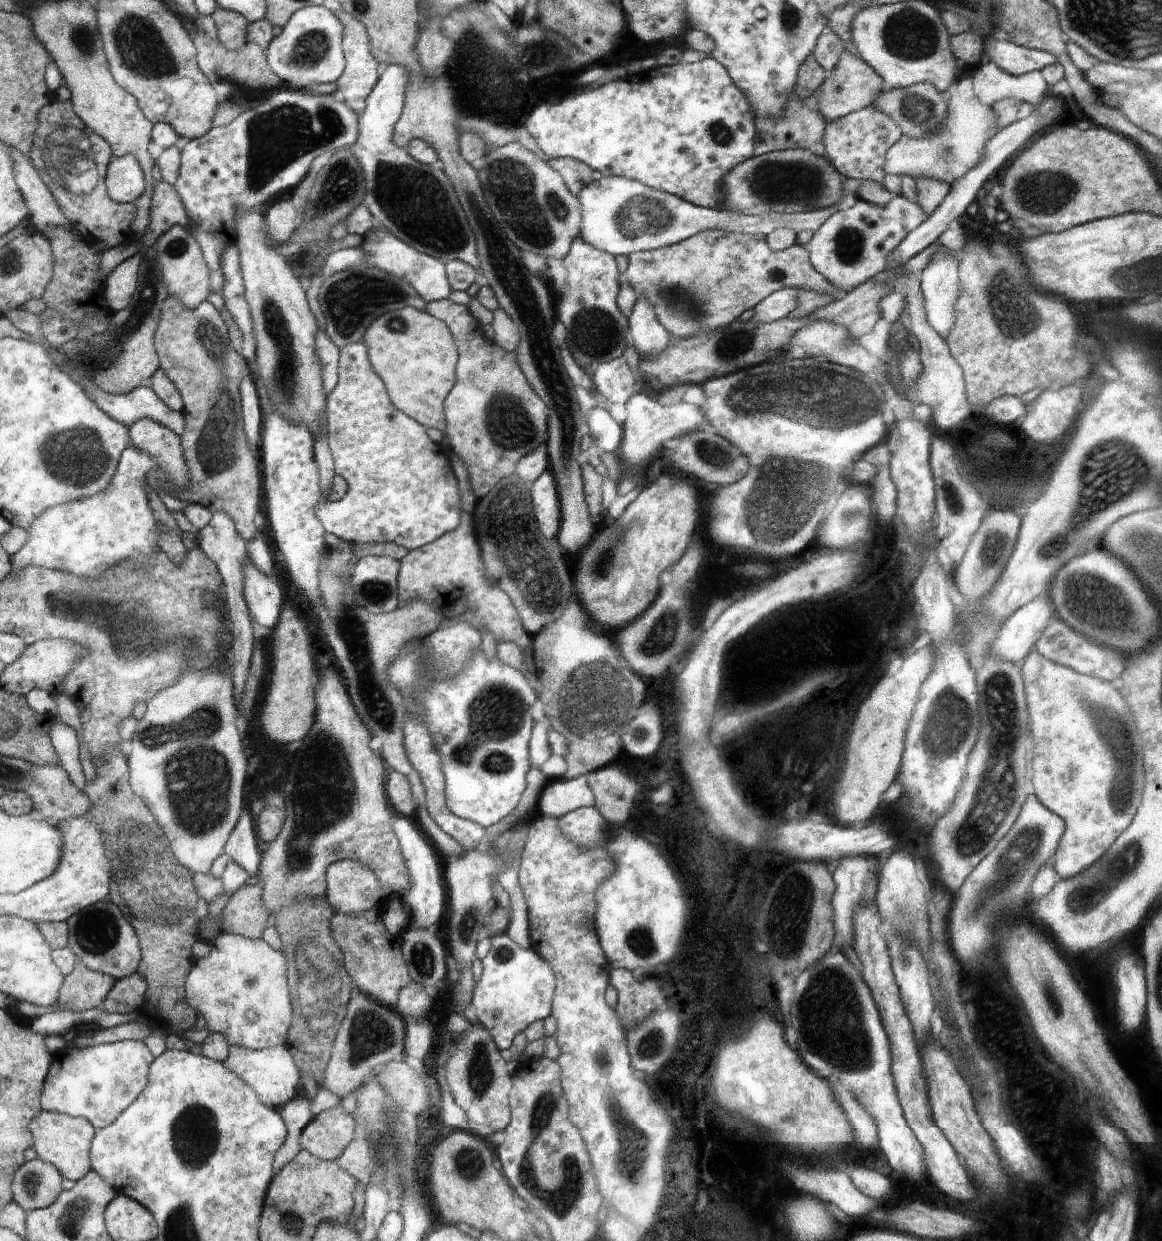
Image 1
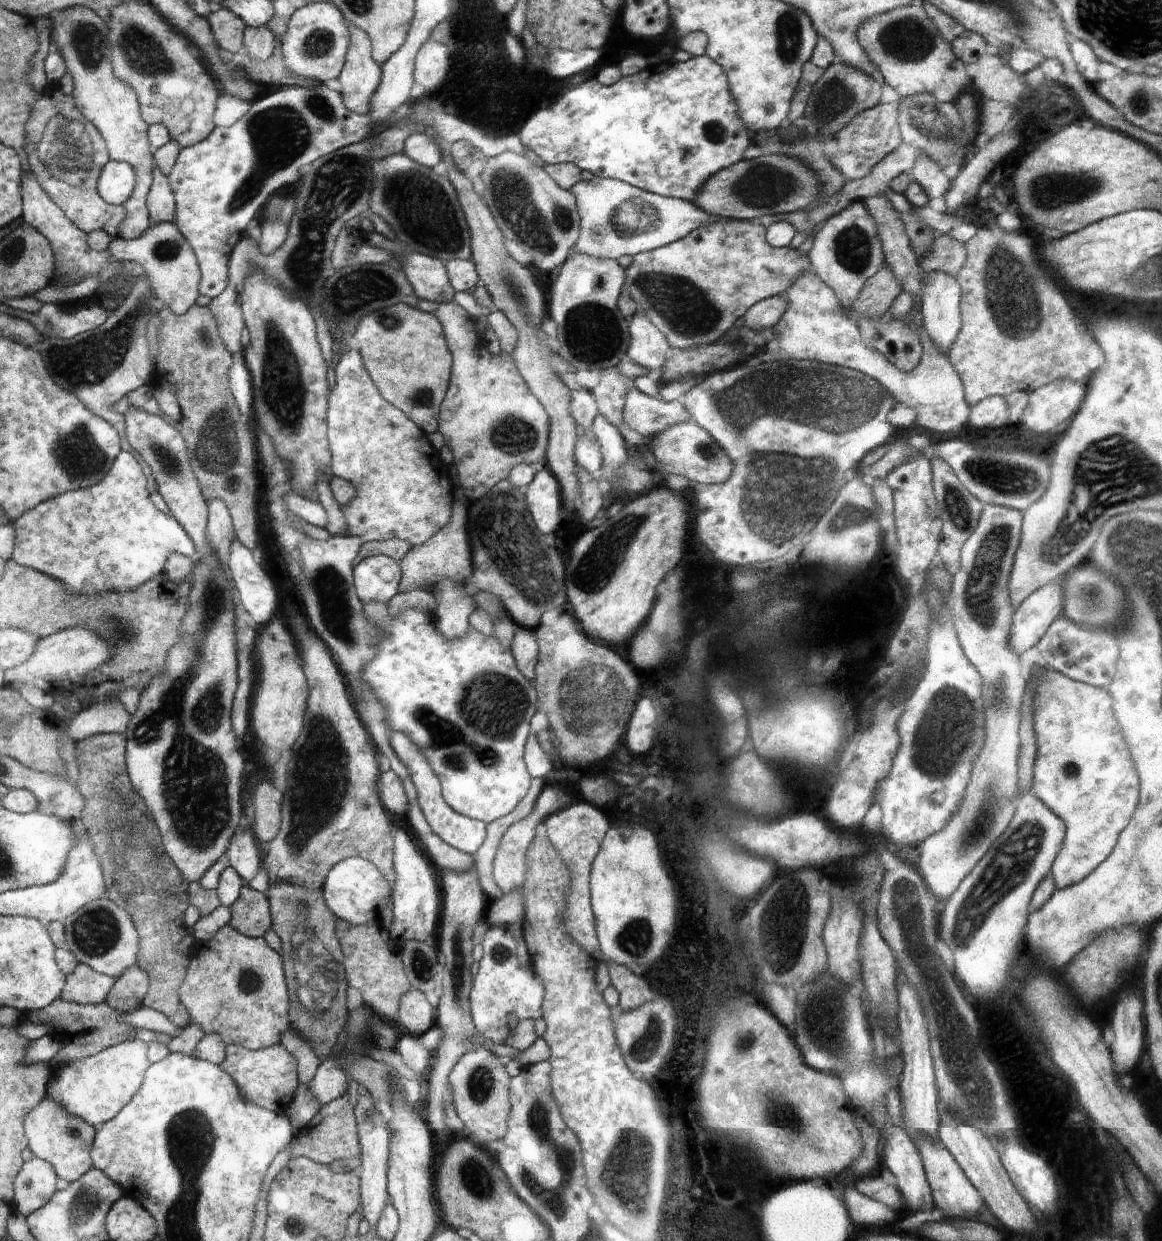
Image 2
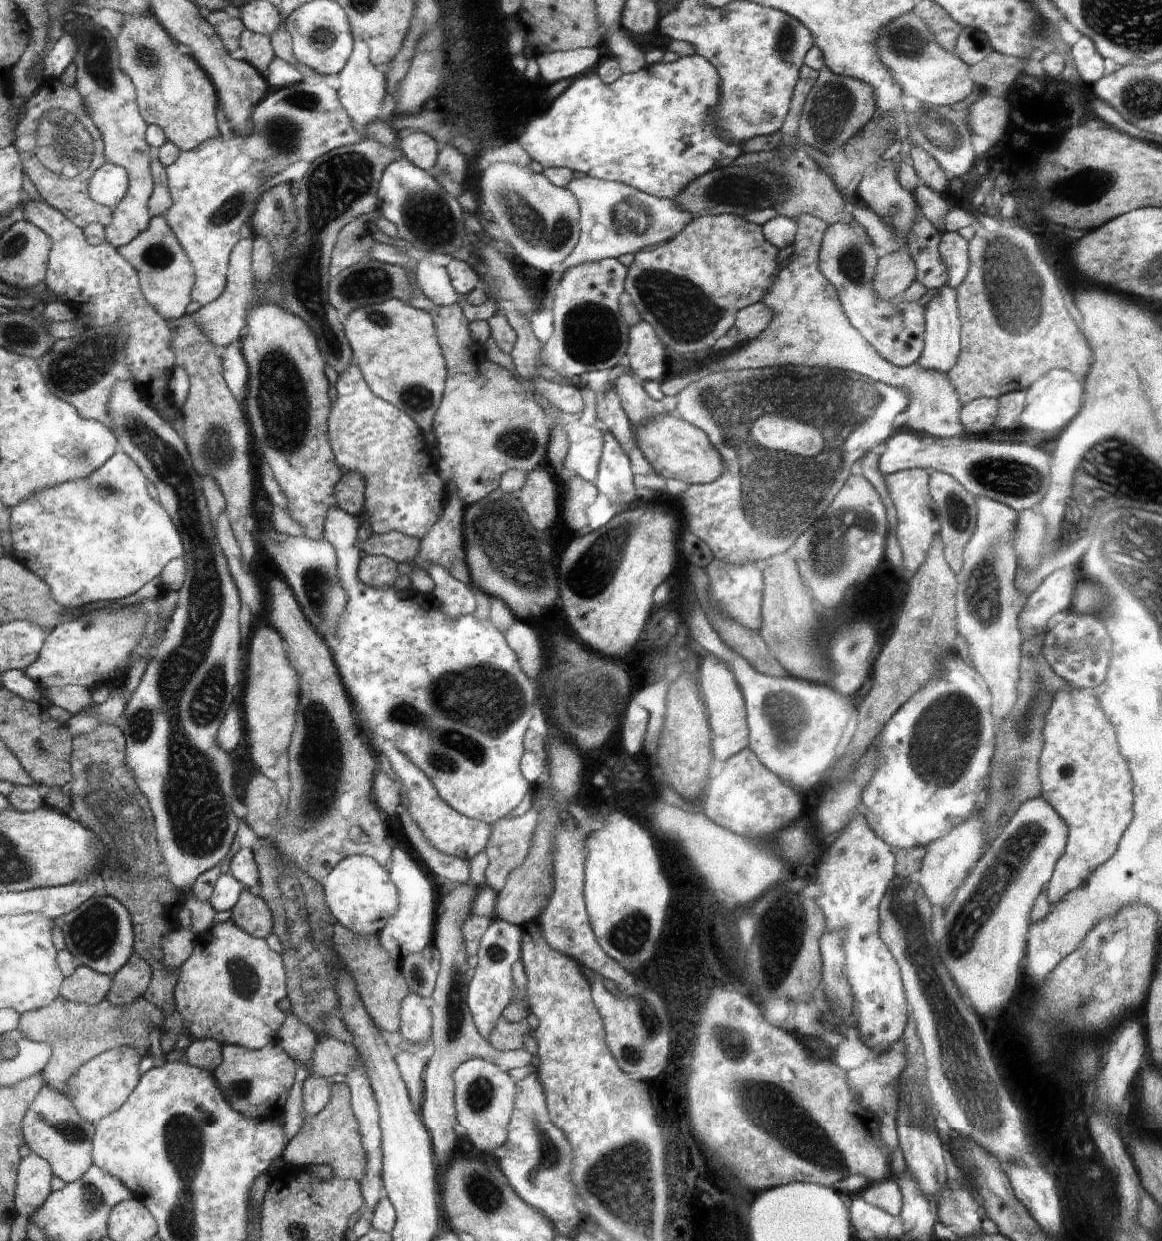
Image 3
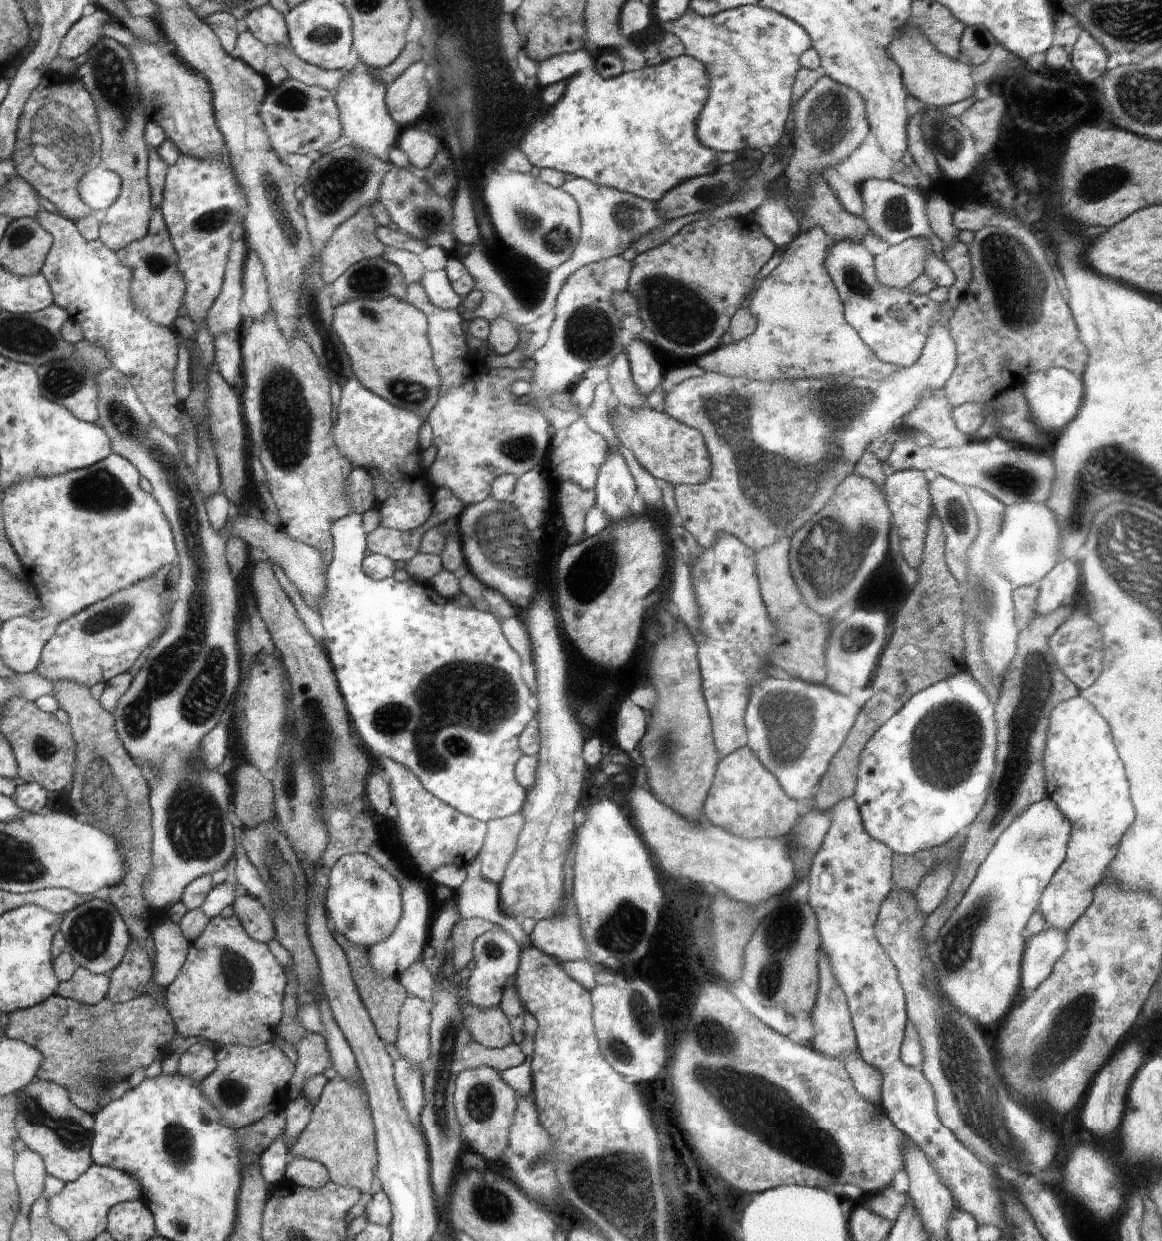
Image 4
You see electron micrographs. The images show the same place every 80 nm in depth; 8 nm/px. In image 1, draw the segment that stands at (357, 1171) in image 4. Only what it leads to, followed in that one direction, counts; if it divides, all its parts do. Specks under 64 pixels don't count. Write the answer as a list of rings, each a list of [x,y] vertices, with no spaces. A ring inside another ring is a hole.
[[[338,1104],[337,1108],[324,1110],[324,1112],[314,1115],[313,1120],[302,1130],[300,1150],[308,1150],[319,1160],[337,1160],[351,1146],[352,1140],[355,1139],[355,1128],[358,1126],[359,1121],[356,1120],[356,1116],[352,1112],[348,1112],[348,1108],[342,1108],[341,1104]]]

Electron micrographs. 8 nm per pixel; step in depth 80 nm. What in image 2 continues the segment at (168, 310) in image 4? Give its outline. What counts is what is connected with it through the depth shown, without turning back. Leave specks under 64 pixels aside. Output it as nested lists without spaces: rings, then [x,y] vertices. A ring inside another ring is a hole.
[[[170,222],[154,224],[139,238],[112,240],[107,250],[113,260],[134,262],[138,266],[137,273],[146,274],[146,278],[162,306],[168,306],[174,314],[186,314],[192,306],[195,306],[196,299],[200,296],[199,285],[202,273],[195,252],[192,252],[190,244],[184,240],[176,225]]]

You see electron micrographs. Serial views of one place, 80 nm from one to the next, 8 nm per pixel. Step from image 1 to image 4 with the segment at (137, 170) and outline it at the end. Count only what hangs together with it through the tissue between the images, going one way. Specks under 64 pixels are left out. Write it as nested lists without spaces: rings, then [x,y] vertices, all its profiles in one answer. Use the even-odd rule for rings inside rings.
[[[97,165],[93,170],[80,176],[78,192],[84,204],[94,213],[103,214],[119,199],[123,180],[112,170]]]

